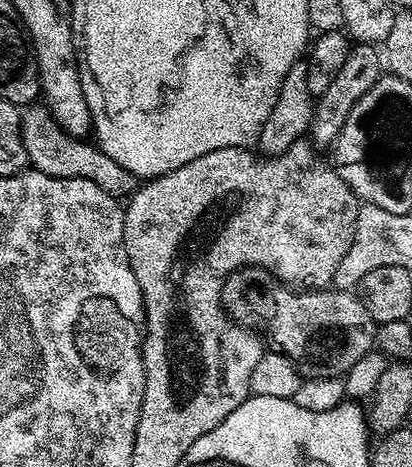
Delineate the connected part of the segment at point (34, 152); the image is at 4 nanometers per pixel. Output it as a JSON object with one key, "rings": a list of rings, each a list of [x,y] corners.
{"rings":[[[33,103],[21,112],[20,134],[28,156],[28,165],[40,173],[51,177],[90,179],[90,183],[98,183],[102,191],[117,199],[127,198],[138,188],[138,179],[133,173],[114,163],[114,159],[110,159],[110,155],[103,153],[95,144],[87,145],[87,140],[69,136],[43,104]]]}

